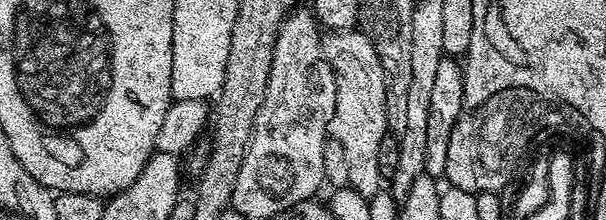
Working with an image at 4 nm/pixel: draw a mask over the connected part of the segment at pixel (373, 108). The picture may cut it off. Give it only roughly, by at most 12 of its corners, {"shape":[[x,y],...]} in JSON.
{"shape":[[364,33],[323,37],[336,76],[330,136],[350,187],[382,191],[389,135],[382,62]]}

